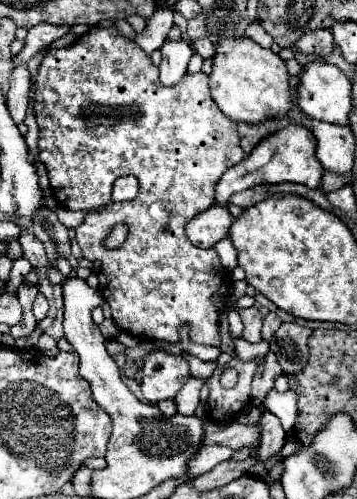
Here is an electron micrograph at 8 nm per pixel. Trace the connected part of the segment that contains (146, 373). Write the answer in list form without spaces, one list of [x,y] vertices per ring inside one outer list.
[[[163,350],[149,352],[141,368],[143,382],[141,390],[147,402],[157,404],[161,400],[171,400],[189,380],[189,364],[181,356],[167,354]]]

